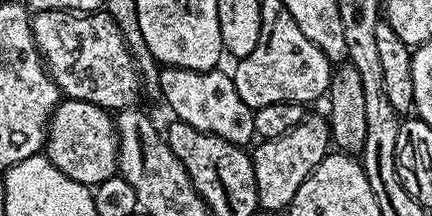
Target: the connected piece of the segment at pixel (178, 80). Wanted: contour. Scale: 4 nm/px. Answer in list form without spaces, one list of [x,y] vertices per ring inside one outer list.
[[[161,67],[159,95],[164,96],[169,110],[172,111],[171,115],[186,122],[186,126],[194,126],[194,130],[226,138],[226,142],[234,142],[241,146],[251,145],[257,139],[254,126],[255,111],[246,106],[246,102],[242,102],[238,86],[234,86],[231,75],[227,71],[220,71],[219,67],[210,70]]]

